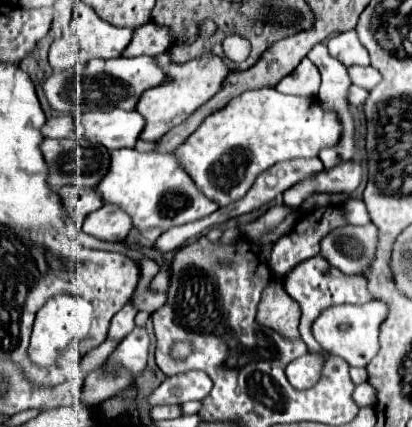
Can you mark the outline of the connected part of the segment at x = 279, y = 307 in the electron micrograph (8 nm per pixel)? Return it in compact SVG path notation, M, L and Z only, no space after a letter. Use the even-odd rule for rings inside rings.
M272 279L272 285L264 291L264 297L258 305L258 321L272 329L280 329L284 337L300 337L298 335L298 321L300 321L300 307L282 287L280 279Z

